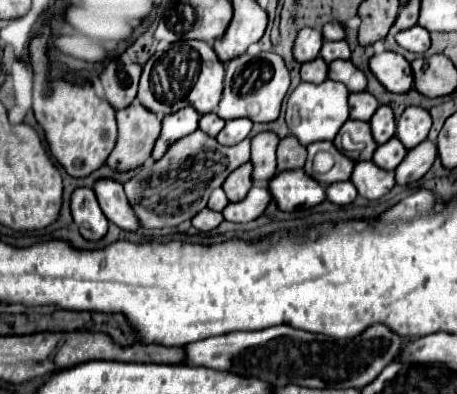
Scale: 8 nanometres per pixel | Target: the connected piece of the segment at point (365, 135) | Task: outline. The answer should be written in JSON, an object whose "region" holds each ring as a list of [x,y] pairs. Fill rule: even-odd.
{"region":[[[346,120],[344,126],[340,128],[338,136],[334,138],[334,146],[336,146],[338,150],[342,150],[342,146],[340,146],[340,136],[342,136],[344,132],[348,132],[354,142],[364,142],[364,144],[366,144],[366,148],[364,148],[362,152],[358,152],[358,160],[370,160],[370,158],[372,158],[372,152],[374,152],[376,146],[378,146],[378,144],[374,142],[374,138],[372,138],[370,124],[368,124],[368,122],[362,122],[362,120]]]}

